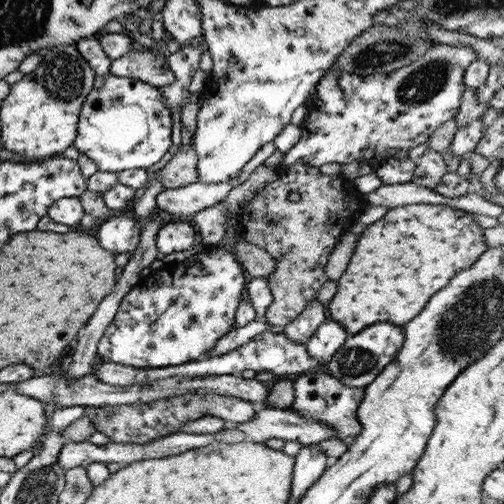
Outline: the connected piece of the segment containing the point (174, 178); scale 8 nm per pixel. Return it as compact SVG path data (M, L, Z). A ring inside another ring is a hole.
M180 145L178 153L161 169L162 185L176 189L199 181L197 153L193 146Z

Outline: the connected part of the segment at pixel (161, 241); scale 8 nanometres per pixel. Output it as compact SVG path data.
M184 220L180 222L166 224L156 234L156 248L162 254L171 252L186 252L194 246L196 232L191 224Z

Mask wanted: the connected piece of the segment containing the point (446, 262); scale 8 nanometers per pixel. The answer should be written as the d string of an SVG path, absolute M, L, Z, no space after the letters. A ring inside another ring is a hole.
M412 204L390 209L381 220L370 224L362 232L362 238L356 244L356 252L348 263L348 270L337 281L338 292L326 304L328 319L342 324L348 336L381 322L405 325L418 316L428 300L440 288L444 288L450 278L470 267L487 251L482 229L470 213L450 205Z

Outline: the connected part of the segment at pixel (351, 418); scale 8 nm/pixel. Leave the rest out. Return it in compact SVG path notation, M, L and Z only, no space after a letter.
M316 372L300 375L293 383L293 387L294 402L289 408L298 411L306 419L314 418L318 419L319 422L329 424L331 428L335 428L336 436L334 437L340 438L350 447L360 432L357 408L364 398L365 388L346 386L330 374Z

